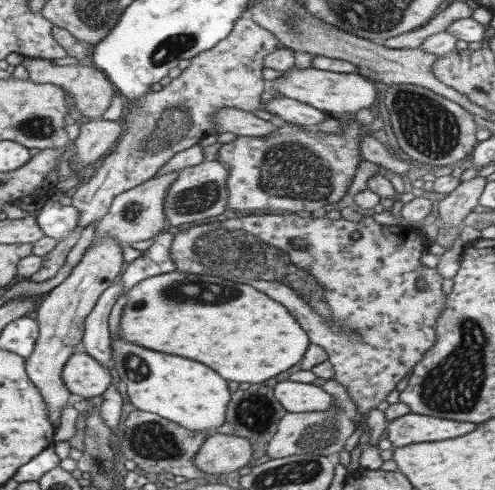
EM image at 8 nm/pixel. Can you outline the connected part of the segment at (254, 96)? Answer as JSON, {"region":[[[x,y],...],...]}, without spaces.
{"region":[[[250,17],[238,18],[234,22],[231,32],[212,49],[208,49],[208,51],[194,57],[191,60],[192,63],[182,71],[179,77],[172,79],[160,91],[144,95],[134,107],[127,109],[126,114],[123,116],[125,131],[117,140],[112,151],[102,159],[100,167],[96,170],[96,175],[88,183],[84,183],[76,191],[72,191],[74,195],[72,195],[70,203],[79,211],[79,226],[70,237],[67,237],[65,241],[58,240],[57,246],[50,253],[43,256],[42,267],[33,276],[30,276],[31,281],[42,283],[42,281],[48,281],[48,279],[56,277],[56,273],[66,263],[68,251],[78,241],[84,227],[94,221],[96,223],[103,215],[106,215],[114,198],[152,179],[155,173],[174,157],[175,153],[192,147],[202,137],[217,133],[214,130],[214,113],[216,111],[226,107],[238,108],[246,112],[261,109],[263,105],[260,98],[264,93],[264,79],[262,76],[264,59],[277,50],[279,46],[278,38],[271,31],[260,27]]]}

